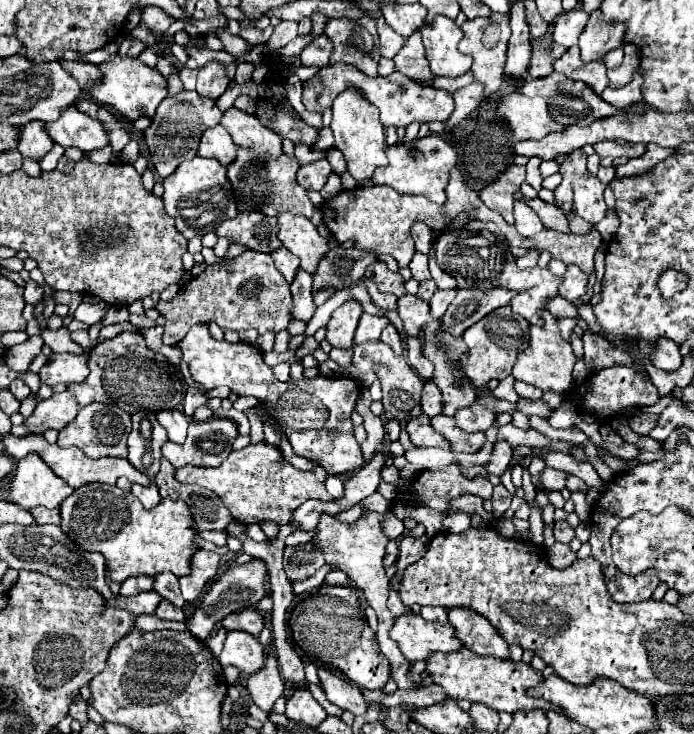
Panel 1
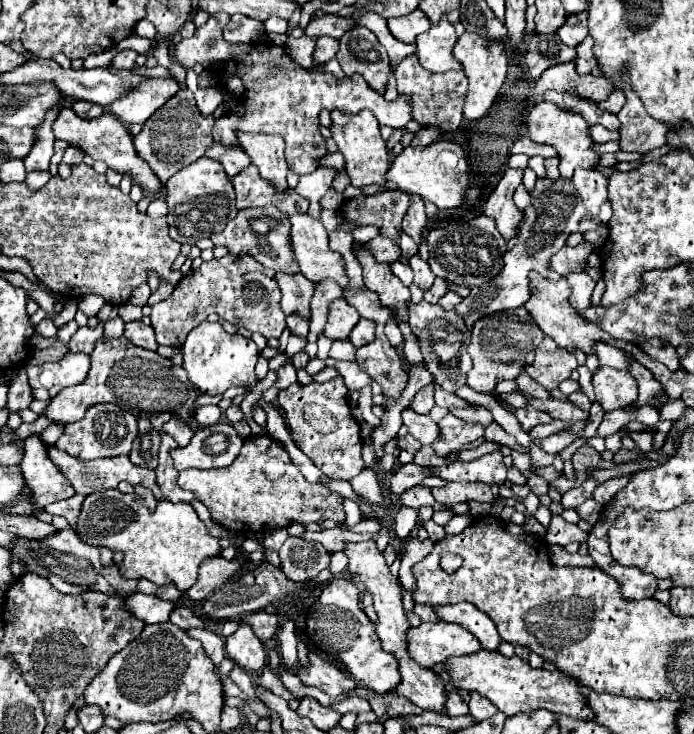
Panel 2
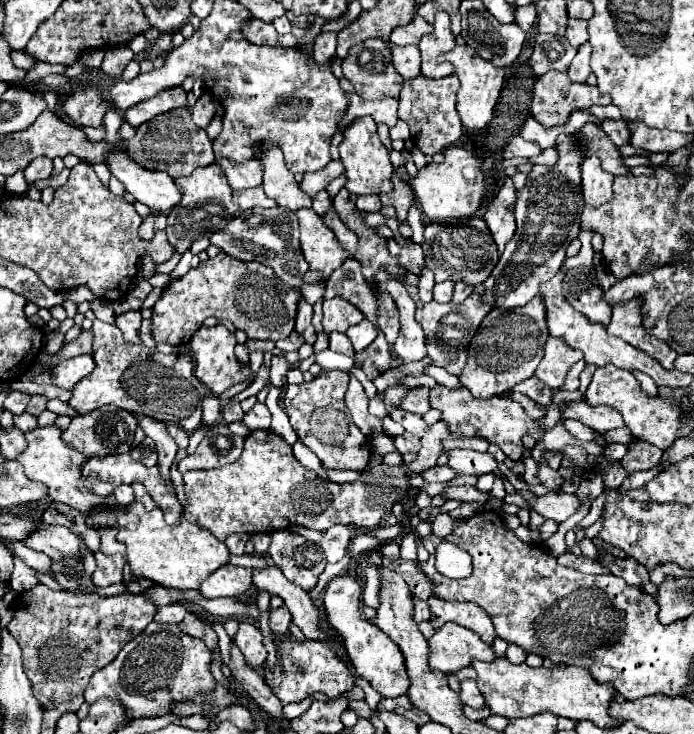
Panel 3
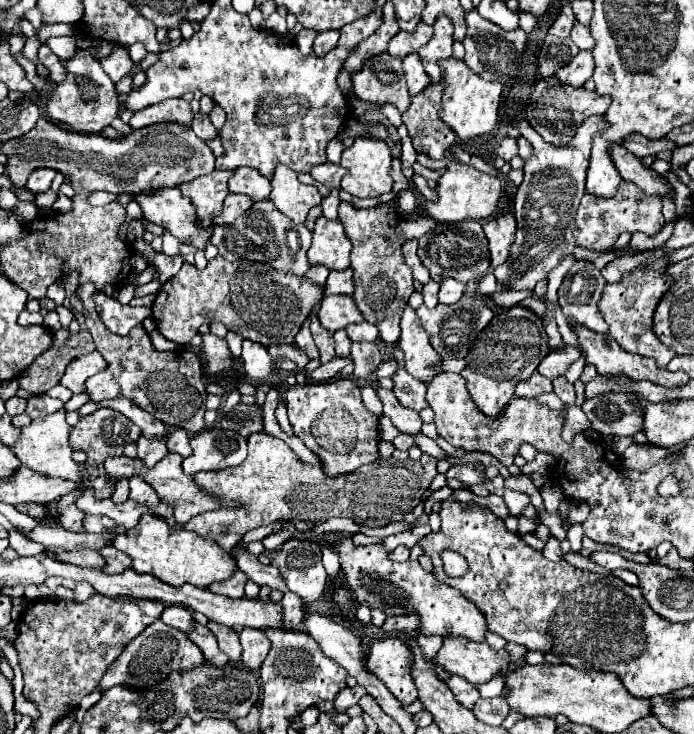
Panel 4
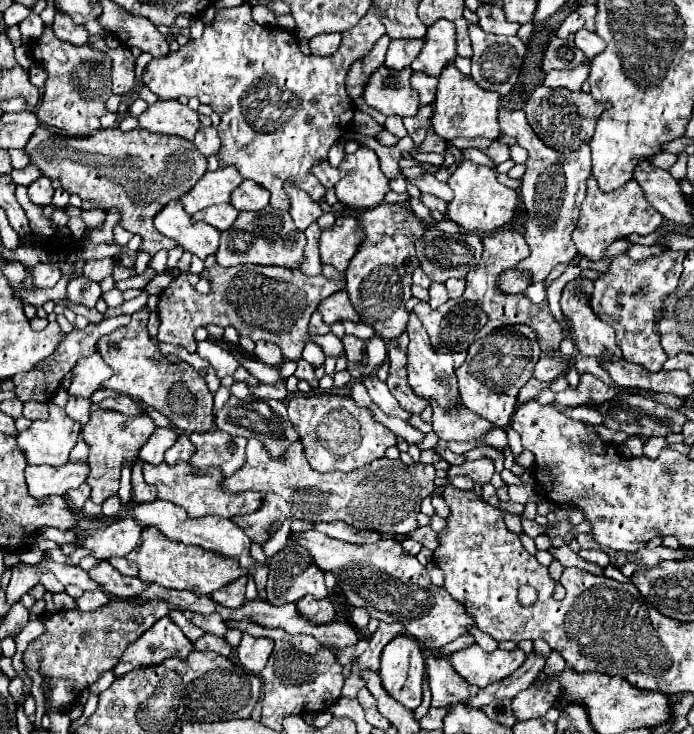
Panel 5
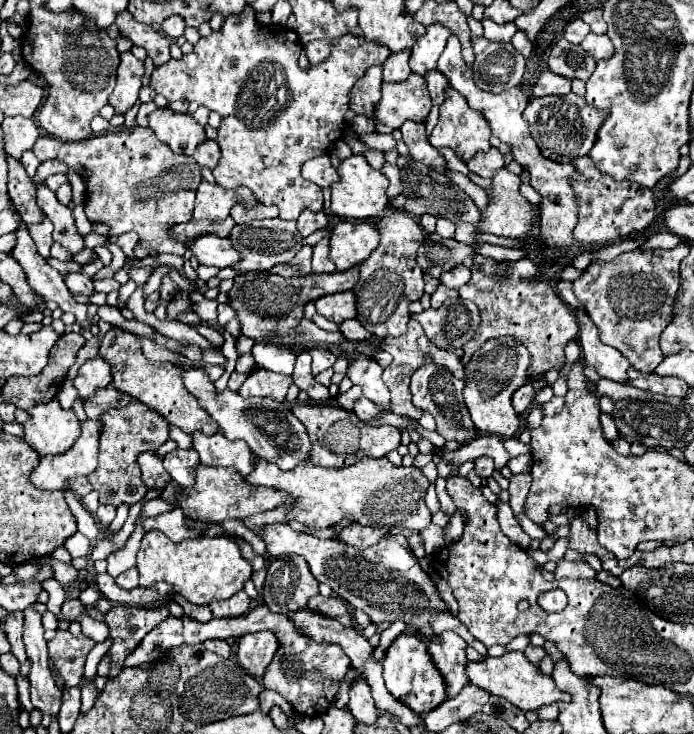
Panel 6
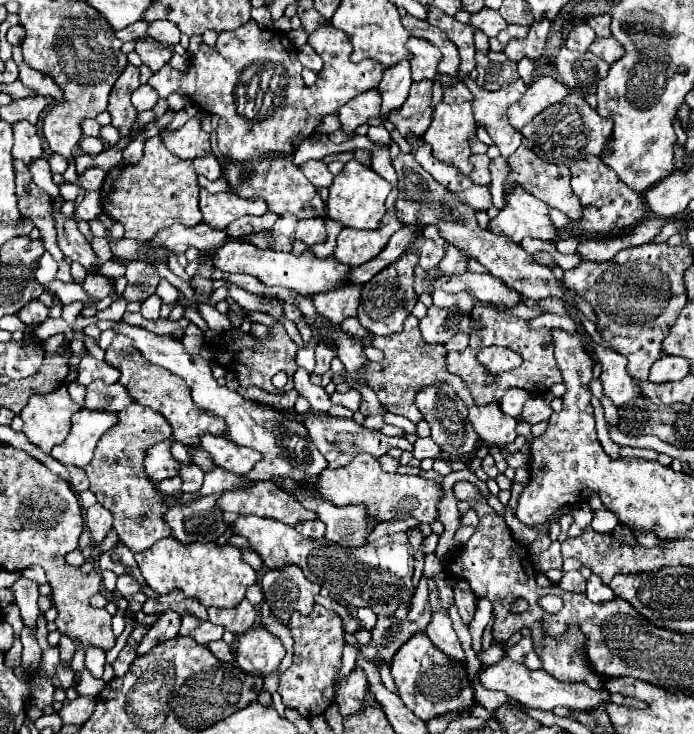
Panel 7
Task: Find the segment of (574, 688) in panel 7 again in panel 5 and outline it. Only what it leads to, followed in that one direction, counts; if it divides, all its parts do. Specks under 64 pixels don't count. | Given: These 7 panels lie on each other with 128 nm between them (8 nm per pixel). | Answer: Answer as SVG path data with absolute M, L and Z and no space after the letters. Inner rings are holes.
M472 644L464 650L450 654L450 660L452 660L452 668L464 680L476 684L478 688L486 688L488 684L510 676L518 666L522 666L526 654L520 648L512 652L502 648L494 652L484 652L478 644Z

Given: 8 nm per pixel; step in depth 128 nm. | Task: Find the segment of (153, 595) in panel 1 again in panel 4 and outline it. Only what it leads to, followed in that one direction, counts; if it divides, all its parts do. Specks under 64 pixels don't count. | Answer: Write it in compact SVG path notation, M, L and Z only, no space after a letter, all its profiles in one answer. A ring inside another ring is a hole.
M166 606L160 620L162 620L164 624L172 626L172 628L182 630L182 632L190 632L190 628L192 628L192 614L190 614L190 610L186 610L186 608Z

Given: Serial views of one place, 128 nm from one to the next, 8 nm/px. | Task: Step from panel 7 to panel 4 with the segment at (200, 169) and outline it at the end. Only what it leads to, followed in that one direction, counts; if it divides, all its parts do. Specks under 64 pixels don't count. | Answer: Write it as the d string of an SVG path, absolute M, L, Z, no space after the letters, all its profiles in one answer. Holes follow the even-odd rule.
M198 112L198 114L194 116L190 128L192 128L194 134L196 134L198 138L202 138L202 140L210 140L210 138L214 138L214 136L218 134L218 130L212 126L208 114L202 114L202 112Z

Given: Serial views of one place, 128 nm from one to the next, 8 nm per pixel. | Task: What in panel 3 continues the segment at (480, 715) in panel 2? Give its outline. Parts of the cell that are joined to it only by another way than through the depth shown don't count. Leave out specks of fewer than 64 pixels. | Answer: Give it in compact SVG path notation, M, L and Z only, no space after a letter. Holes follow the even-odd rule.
M464 680L460 684L462 692L460 692L460 700L464 704L468 704L470 708L476 708L476 710L482 710L484 708L484 698L476 686L476 680Z

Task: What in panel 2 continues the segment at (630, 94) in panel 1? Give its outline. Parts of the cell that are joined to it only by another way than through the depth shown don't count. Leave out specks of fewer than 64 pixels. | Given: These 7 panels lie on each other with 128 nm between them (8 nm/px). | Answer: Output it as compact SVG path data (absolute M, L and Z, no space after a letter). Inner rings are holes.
M614 90L612 96L608 96L608 100L600 102L598 106L600 106L602 110L608 110L608 112L612 112L612 114L618 114L618 112L622 110L624 104L626 104L626 96L624 96L624 92L622 92L622 90Z

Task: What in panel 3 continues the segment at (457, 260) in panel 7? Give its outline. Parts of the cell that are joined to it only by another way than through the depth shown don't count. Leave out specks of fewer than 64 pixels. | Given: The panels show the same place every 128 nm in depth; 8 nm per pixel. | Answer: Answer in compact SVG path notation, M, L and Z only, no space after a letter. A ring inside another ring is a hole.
M438 282L434 286L434 300L436 302L450 302L452 290L454 290L454 284L452 282Z

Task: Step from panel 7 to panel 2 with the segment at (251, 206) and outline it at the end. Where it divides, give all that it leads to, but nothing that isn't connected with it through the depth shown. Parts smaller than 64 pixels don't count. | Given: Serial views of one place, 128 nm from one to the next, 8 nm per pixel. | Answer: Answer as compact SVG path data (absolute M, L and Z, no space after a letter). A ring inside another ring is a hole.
M206 156L188 164L166 182L166 204L170 236L180 244L194 244L200 238L210 238L212 232L220 232L220 228L238 212L234 206L234 186L228 180L228 174L222 164L216 164L216 160Z

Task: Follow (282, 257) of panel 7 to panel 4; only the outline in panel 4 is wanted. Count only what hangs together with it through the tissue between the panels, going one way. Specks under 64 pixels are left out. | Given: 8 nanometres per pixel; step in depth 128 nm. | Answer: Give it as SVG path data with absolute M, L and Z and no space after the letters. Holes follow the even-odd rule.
M158 188L158 192L140 192L134 196L140 204L144 218L170 230L176 238L194 244L198 250L204 250L210 242L212 228L200 230L196 226L196 214L192 202L182 196L178 188Z

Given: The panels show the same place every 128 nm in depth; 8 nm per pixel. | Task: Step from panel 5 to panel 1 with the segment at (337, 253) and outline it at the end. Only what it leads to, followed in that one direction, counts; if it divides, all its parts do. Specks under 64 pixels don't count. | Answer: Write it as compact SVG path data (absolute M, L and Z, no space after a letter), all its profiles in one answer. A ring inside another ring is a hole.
M290 212L278 214L278 240L302 260L306 272L314 272L320 256L328 252L328 240L322 238L316 226L306 216ZM364 278L364 284L368 286L368 292L370 292L372 302L374 302L380 310L396 310L396 300L398 300L398 298L394 298L392 294L382 294L382 292L376 288L376 284L370 284L370 280L366 280L366 278Z

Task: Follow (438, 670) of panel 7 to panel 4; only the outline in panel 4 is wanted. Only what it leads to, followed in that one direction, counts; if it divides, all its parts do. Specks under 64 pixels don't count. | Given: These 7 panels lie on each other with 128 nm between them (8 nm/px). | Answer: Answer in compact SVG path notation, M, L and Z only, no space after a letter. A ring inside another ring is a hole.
M400 638L372 640L366 654L366 668L380 678L386 688L402 702L410 704L418 698L418 690L410 676L412 652Z

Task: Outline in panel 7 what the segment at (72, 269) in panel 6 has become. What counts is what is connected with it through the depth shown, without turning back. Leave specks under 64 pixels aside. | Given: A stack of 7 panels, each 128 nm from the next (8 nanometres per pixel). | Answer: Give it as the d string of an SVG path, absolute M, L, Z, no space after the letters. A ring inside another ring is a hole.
M87 274L82 287L89 296L102 300L112 293L113 284L106 276Z

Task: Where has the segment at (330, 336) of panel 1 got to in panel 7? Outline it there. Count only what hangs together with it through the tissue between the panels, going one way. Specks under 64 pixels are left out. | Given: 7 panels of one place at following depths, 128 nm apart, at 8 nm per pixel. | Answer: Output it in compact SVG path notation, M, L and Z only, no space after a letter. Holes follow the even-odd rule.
M360 286L336 288L336 292L322 292L312 298L316 310L328 318L332 324L342 324L342 320L356 316L360 304Z

